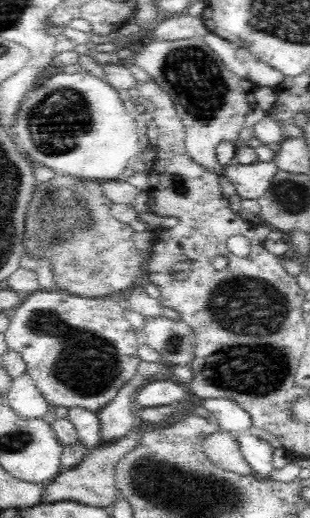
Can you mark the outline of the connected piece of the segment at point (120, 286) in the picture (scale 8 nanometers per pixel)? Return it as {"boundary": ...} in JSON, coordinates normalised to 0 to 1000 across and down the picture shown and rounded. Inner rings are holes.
{"boundary":[[[184,334],[152,353],[152,361],[132,353],[132,365],[116,363],[132,373],[94,392],[77,492],[126,500],[145,490],[165,502],[187,558],[245,571],[339,575],[400,568],[461,541],[474,504],[429,467],[429,440],[355,413],[368,392],[332,375],[323,349],[268,349]]]}

